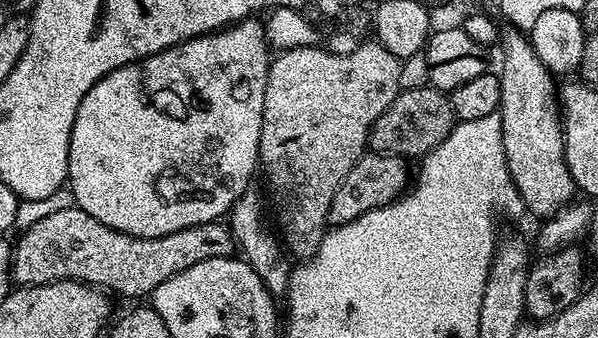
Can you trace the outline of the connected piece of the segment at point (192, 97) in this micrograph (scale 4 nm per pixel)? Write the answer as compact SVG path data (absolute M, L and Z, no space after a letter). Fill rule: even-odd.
M255 17L246 18L243 22L235 22L233 26L225 26L212 34L203 34L176 46L166 48L141 62L132 62L128 66L110 72L82 100L78 108L78 116L74 116L74 128L70 136L70 156L68 157L68 180L72 195L76 197L76 205L85 210L94 220L102 220L110 228L118 232L126 232L130 236L153 238L154 236L170 236L170 232L182 232L182 228L190 228L194 224L206 224L223 219L235 202L249 189L248 181L252 173L257 173L260 160L260 133L262 132L262 104L266 96L268 83L268 67L270 65L270 47L264 36L263 21Z

